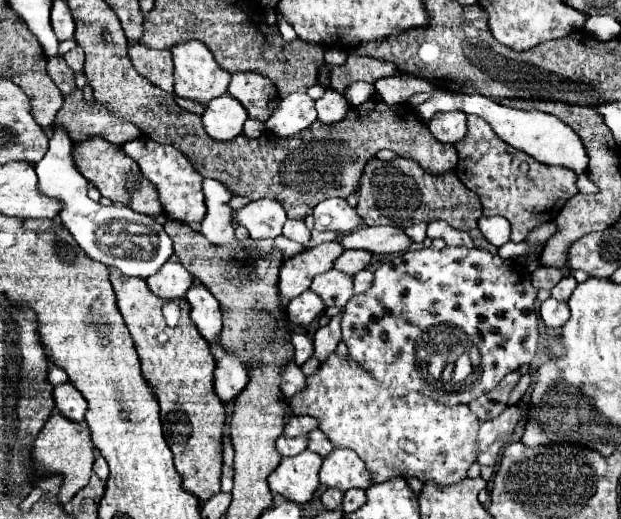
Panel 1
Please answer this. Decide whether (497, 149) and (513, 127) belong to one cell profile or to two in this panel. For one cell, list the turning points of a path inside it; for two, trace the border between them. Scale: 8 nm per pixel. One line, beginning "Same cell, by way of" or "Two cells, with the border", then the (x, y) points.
Two cells, with the border (485, 120), (504, 142), (528, 154)

